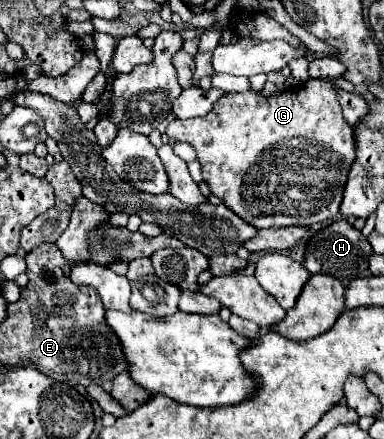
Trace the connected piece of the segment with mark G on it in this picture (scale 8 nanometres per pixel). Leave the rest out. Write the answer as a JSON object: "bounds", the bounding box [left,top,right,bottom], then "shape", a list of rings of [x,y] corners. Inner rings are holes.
{"bounds":[167,79,355,229],"shape":[[[309,79],[307,85],[295,85],[279,95],[263,97],[253,91],[227,93],[213,109],[195,119],[175,119],[167,125],[167,137],[195,147],[201,163],[203,181],[231,211],[257,229],[267,227],[309,227],[321,221],[333,221],[339,215],[343,185],[355,161],[353,131],[341,115],[331,83]]]}

